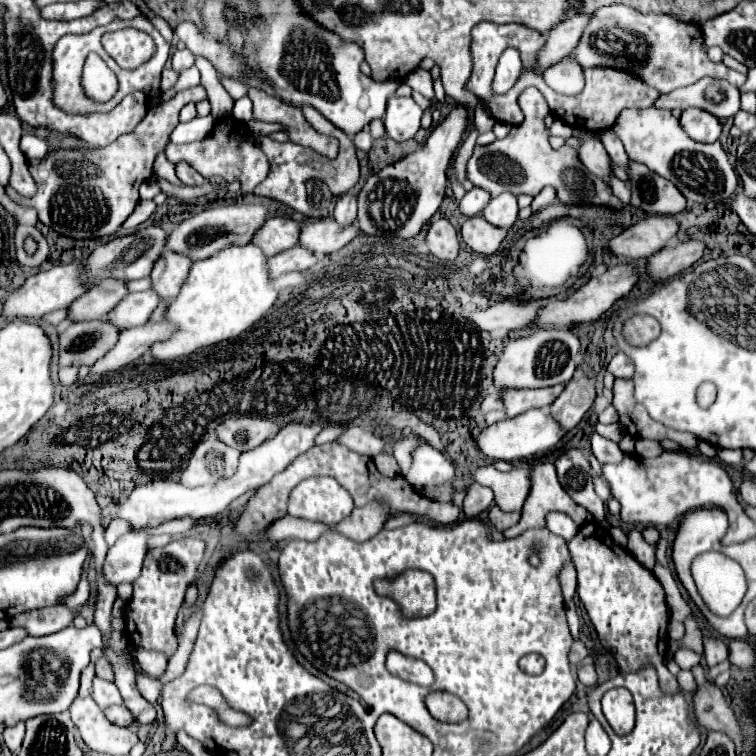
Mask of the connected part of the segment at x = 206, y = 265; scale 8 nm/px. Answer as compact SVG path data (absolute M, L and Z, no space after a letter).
M254 244L228 246L216 256L192 264L176 302L170 300L164 318L176 326L176 332L162 342L152 344L150 354L158 361L181 360L200 348L230 340L246 332L276 302L278 292L270 286L266 256Z

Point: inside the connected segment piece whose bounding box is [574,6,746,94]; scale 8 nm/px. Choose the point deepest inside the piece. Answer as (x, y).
(666, 53)

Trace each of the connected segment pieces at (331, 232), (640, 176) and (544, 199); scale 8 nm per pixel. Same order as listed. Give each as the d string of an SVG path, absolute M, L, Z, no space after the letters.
M326 218L302 226L298 246L308 248L316 256L326 256L344 248L350 240L354 240L356 234L358 234L358 224L340 226L332 218Z
M630 162L630 190L632 206L646 214L674 216L686 208L686 198L662 176L650 172L644 164Z
M544 188L544 190L534 198L534 202L532 202L532 212L538 212L538 210L550 206L550 204L556 204L556 202L558 202L556 192L554 192L552 188Z

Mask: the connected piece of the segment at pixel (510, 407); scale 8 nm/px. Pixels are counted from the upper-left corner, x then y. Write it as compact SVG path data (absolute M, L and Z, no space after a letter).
M550 386L540 390L506 390L504 402L506 402L506 414L510 418L518 416L520 412L526 412L528 408L546 408L560 396L564 386Z

